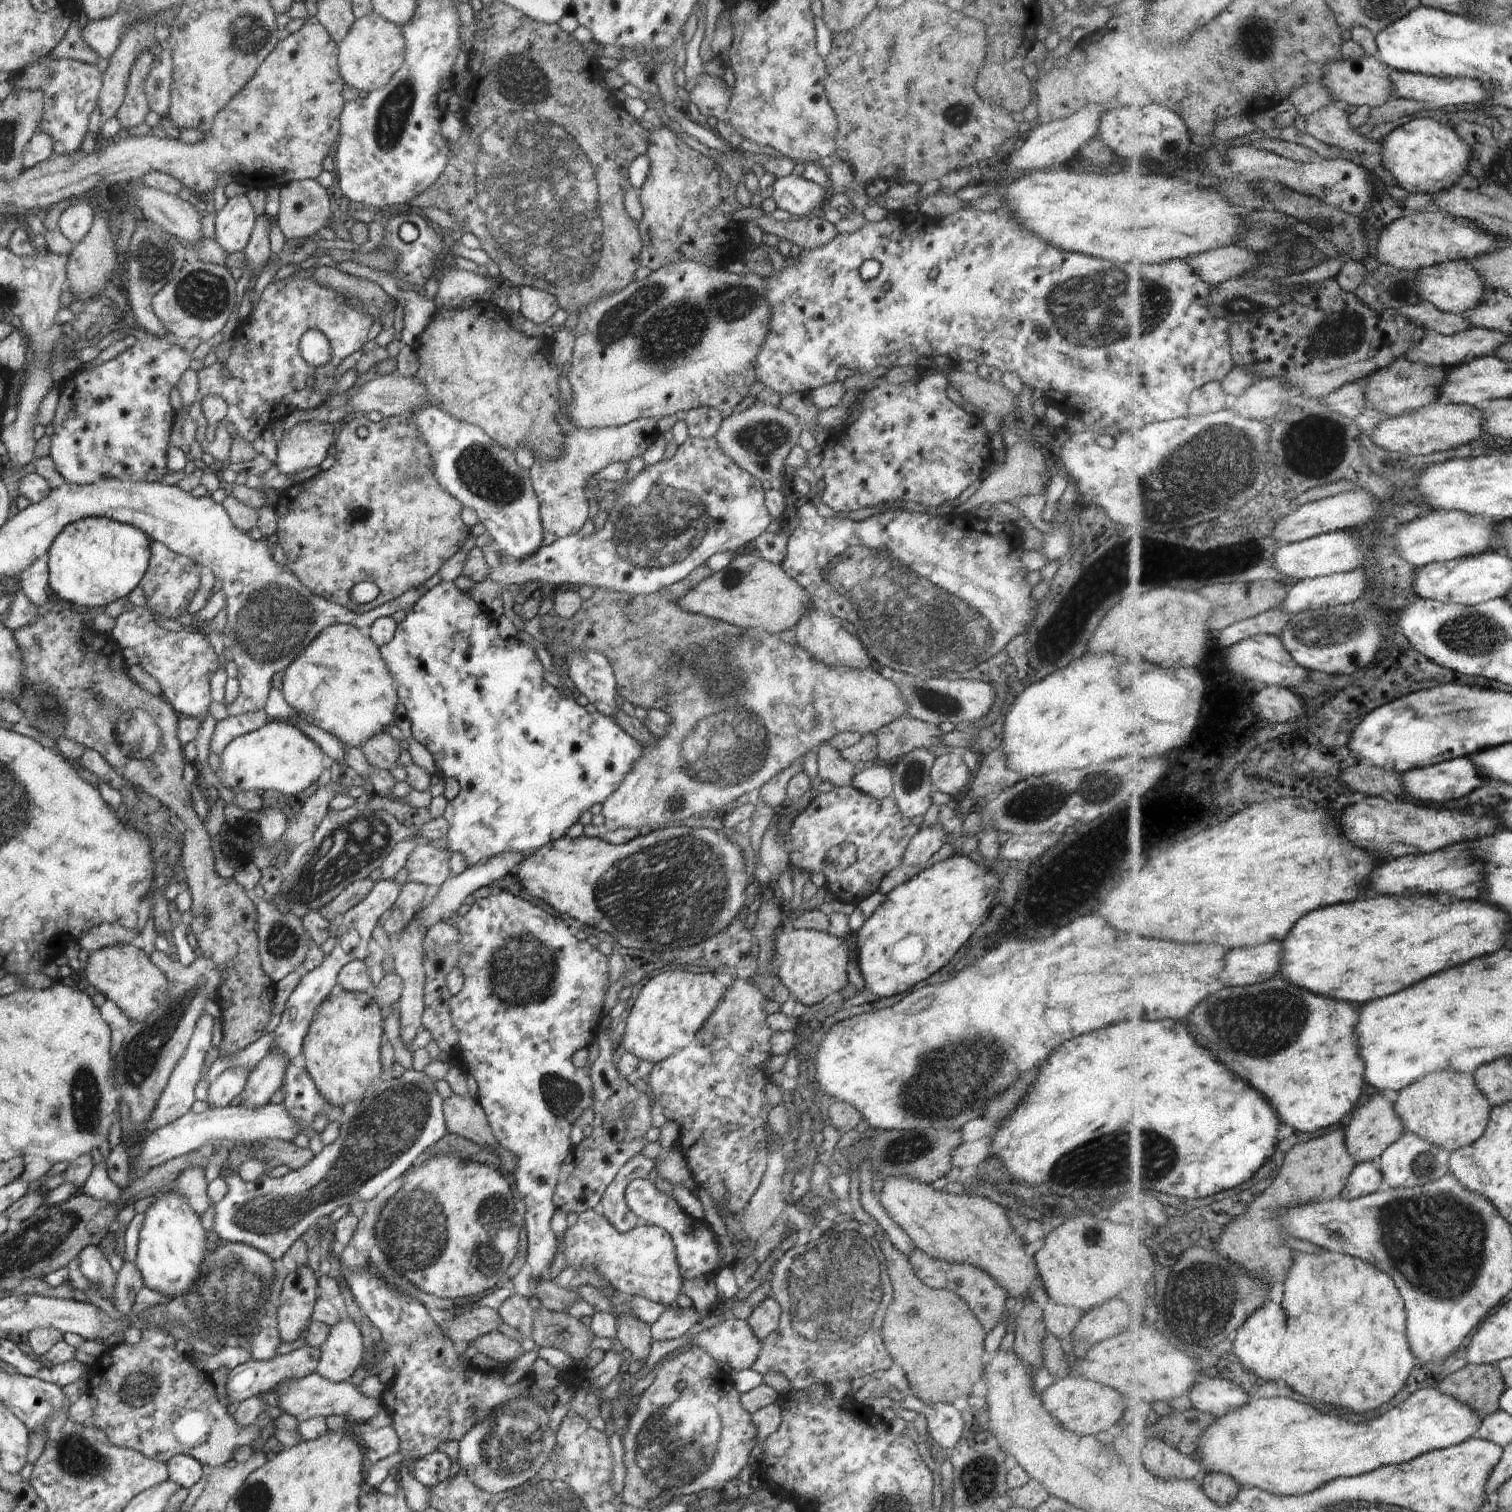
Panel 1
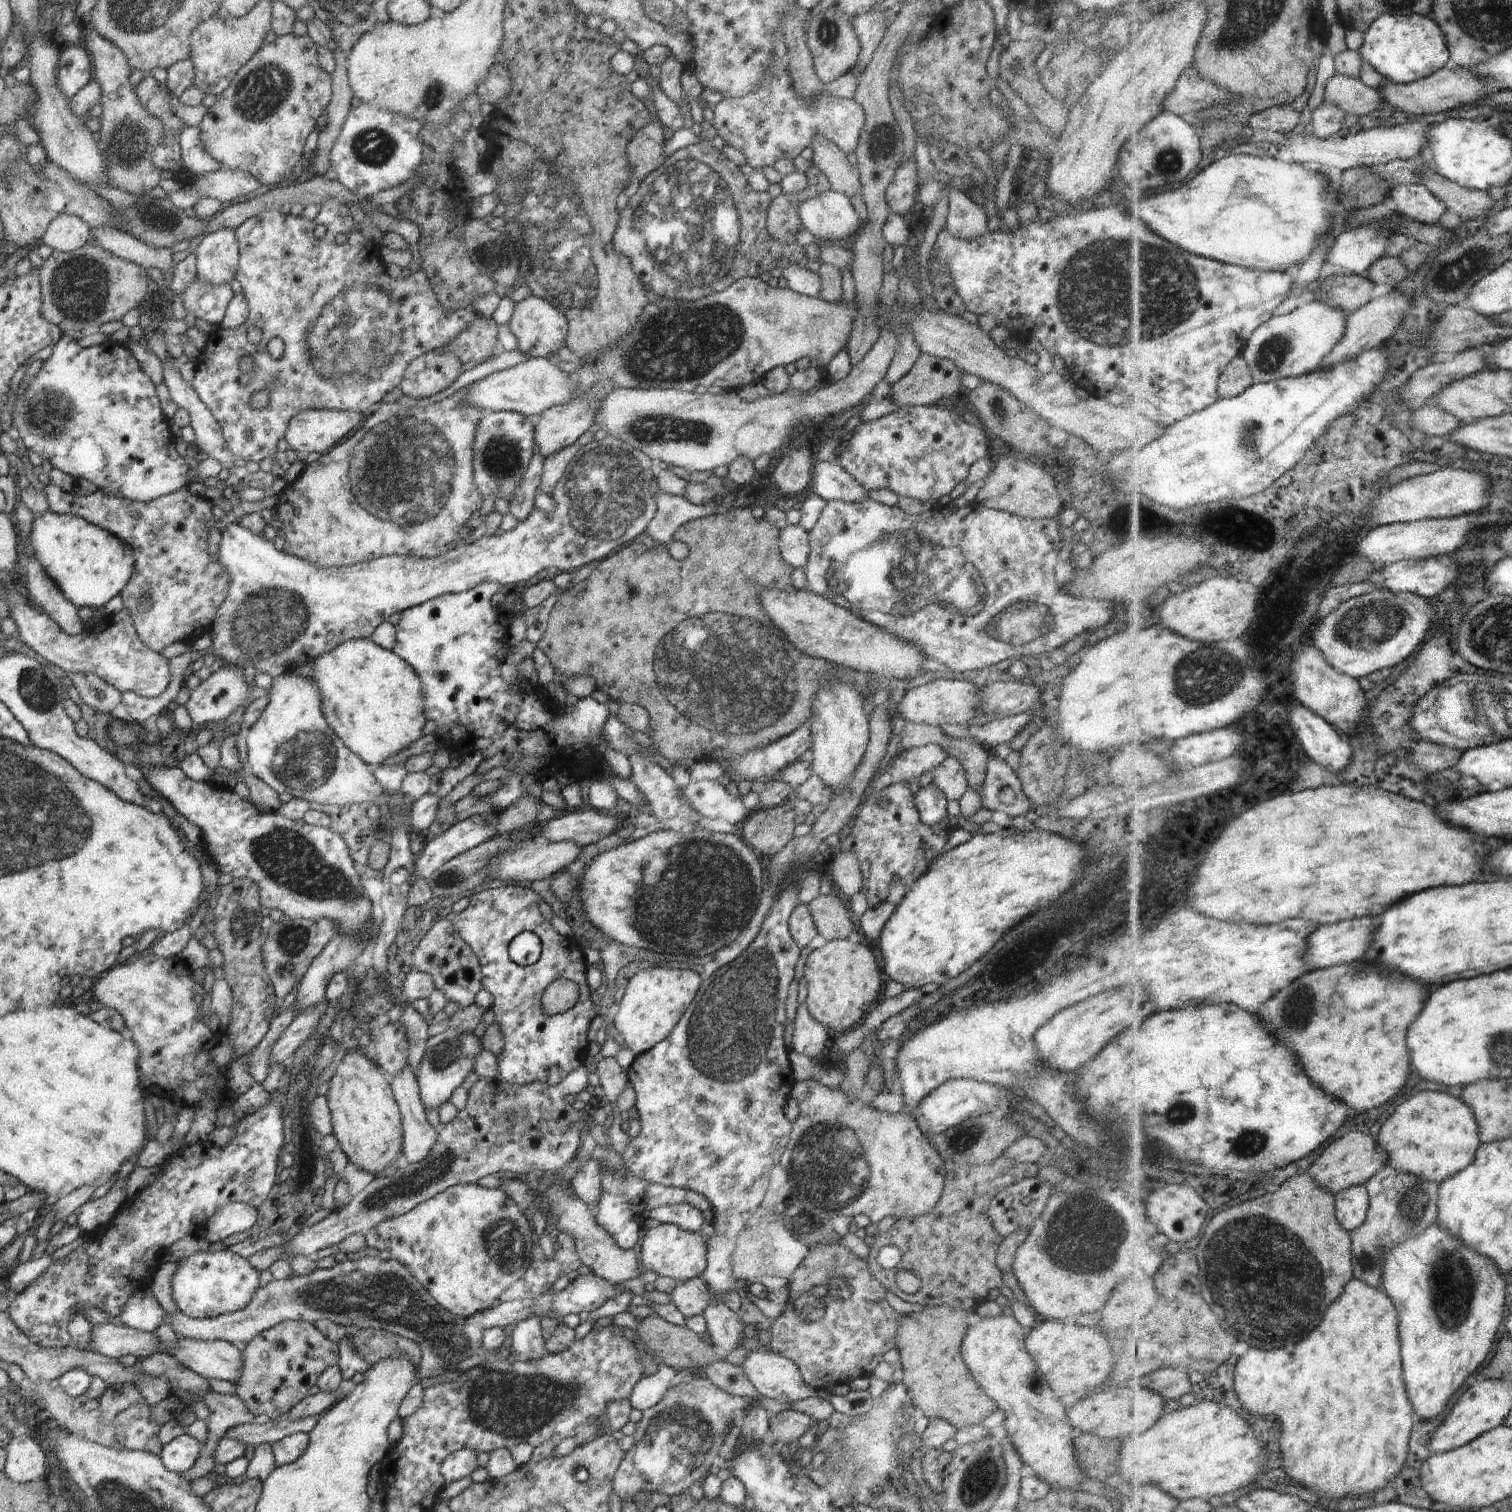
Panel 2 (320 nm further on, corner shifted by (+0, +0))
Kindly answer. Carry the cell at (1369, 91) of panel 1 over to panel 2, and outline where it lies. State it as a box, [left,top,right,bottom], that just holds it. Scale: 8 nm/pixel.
[1380,66,1505,114]

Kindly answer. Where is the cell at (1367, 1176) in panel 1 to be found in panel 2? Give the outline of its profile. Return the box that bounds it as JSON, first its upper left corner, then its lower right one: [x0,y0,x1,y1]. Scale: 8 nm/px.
[1335,1185,1371,1234]

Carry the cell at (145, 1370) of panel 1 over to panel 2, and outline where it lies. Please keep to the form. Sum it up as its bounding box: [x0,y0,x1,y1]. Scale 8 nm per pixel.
[113,1405,163,1456]

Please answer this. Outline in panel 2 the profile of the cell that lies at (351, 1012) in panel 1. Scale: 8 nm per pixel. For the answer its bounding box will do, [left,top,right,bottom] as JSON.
[325,1048,403,1176]

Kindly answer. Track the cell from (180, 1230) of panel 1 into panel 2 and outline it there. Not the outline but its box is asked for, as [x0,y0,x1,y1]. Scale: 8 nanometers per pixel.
[172,1250,260,1319]

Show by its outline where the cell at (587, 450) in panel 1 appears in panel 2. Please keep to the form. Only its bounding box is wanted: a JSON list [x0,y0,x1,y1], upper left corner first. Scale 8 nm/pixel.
[539,431,593,494]

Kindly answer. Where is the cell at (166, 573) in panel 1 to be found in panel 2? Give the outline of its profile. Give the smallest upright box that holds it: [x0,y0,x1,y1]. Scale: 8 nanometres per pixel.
[45,482,231,653]

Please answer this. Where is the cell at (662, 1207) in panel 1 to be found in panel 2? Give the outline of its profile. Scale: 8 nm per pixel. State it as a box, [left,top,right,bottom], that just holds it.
[647,1203,704,1232]

